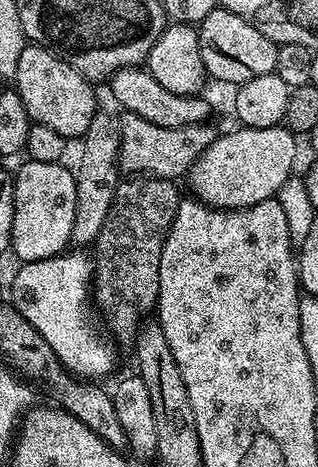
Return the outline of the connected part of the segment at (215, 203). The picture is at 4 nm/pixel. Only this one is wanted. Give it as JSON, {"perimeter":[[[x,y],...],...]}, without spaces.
{"perimeter":[[[276,124],[266,128],[238,127],[238,132],[224,132],[207,146],[207,150],[193,164],[187,173],[187,181],[193,187],[192,195],[202,204],[208,204],[210,208],[223,208],[232,210],[235,208],[250,208],[264,200],[276,197],[277,191],[287,182],[287,178],[294,175],[297,164],[297,140],[298,137],[290,132],[288,127]]]}

